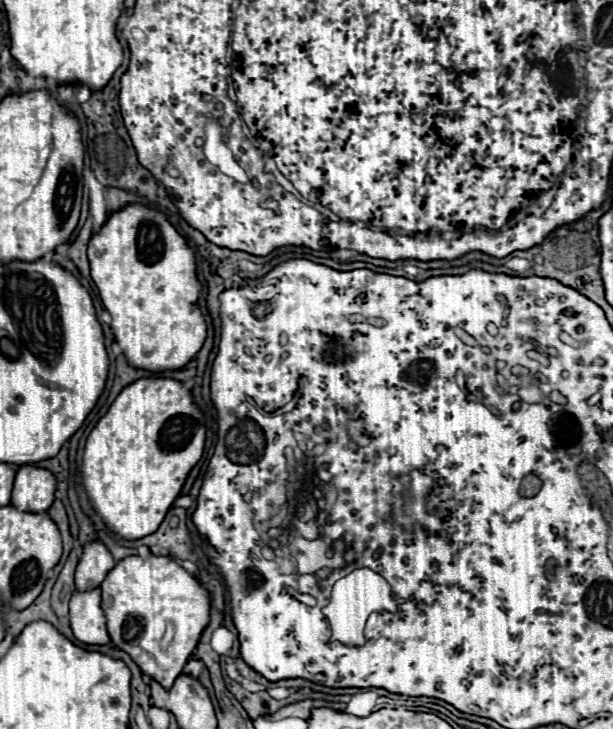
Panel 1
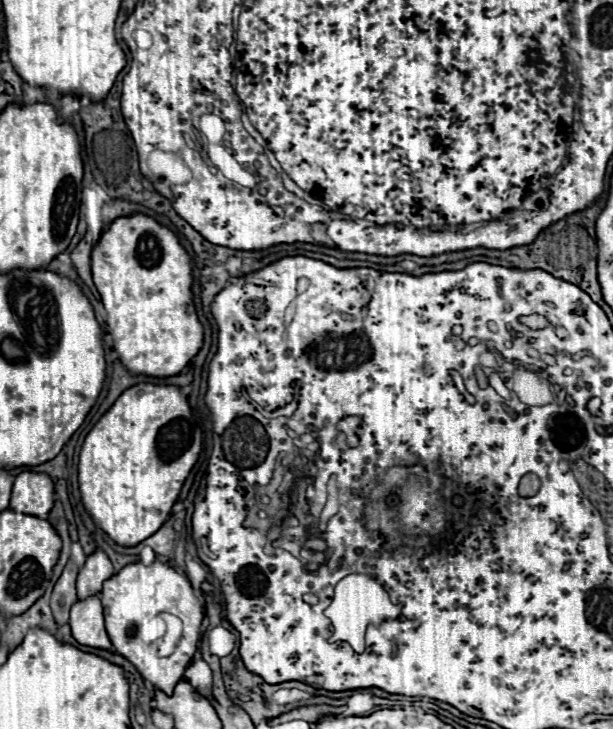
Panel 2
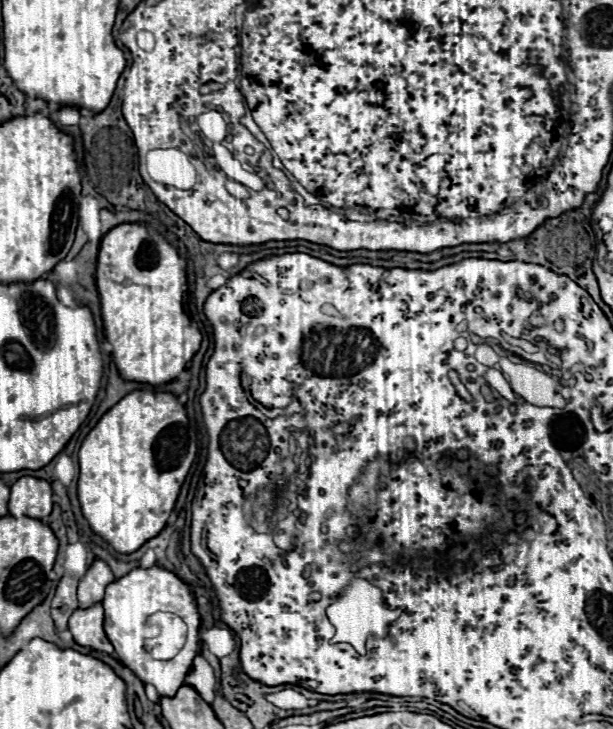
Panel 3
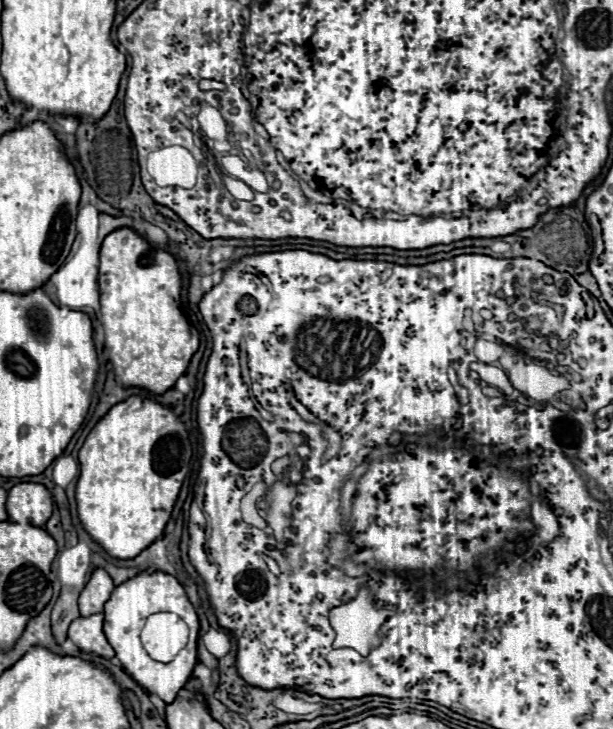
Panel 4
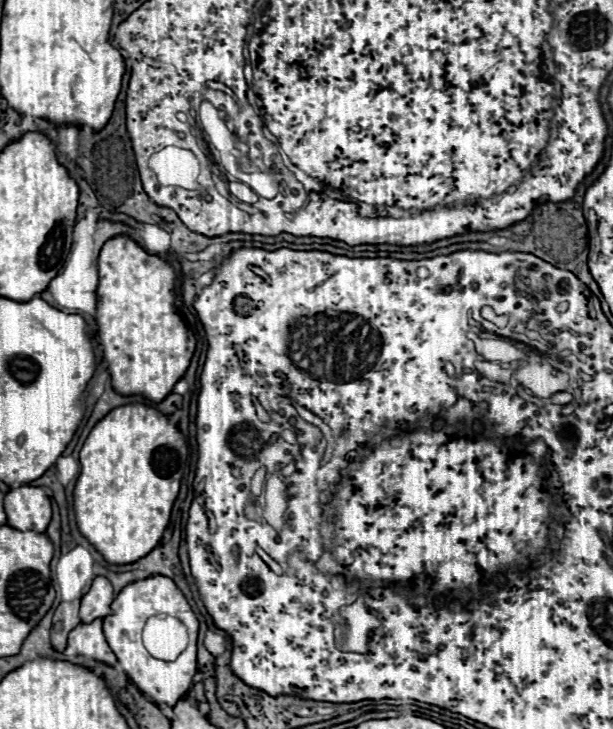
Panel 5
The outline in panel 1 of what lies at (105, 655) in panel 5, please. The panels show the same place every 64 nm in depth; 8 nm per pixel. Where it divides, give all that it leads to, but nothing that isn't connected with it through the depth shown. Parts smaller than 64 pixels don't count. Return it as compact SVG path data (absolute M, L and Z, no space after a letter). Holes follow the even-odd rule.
M100 588L90 592L74 592L70 600L70 626L74 636L84 644L106 646L106 618L100 608Z

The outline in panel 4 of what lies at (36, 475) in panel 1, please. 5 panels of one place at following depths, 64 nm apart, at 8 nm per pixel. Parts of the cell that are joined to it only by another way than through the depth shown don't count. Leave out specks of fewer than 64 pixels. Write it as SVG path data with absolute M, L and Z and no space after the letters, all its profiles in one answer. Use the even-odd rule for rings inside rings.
M22 482L8 492L6 510L10 522L42 528L52 516L52 498L46 486Z

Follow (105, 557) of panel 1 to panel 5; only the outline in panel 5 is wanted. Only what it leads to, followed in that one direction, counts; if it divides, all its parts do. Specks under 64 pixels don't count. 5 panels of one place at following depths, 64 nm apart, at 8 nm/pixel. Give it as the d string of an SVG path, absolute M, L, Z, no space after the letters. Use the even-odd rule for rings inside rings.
M102 576L94 578L90 592L82 598L82 606L80 606L82 624L90 624L98 618L106 618L106 614L110 614L110 602L114 602L112 584Z

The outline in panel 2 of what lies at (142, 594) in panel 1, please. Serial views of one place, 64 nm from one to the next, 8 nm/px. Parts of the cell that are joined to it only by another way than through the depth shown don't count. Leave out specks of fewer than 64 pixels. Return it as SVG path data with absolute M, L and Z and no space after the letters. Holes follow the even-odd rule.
M158 560L152 562L150 566L144 566L142 562L138 562L138 564L128 564L110 580L106 580L100 594L102 594L100 600L104 606L106 630L116 652L124 656L130 664L134 664L134 668L140 672L144 680L152 682L158 690L172 694L174 686L182 680L184 670L190 666L192 656L198 650L198 642L202 636L200 626L204 620L204 614L188 578L178 574L172 566L162 564ZM162 612L174 614L184 622L182 640L176 652L168 658L158 658L156 648L152 646L152 640L158 638L158 632L152 632L150 620L160 620L158 614Z

